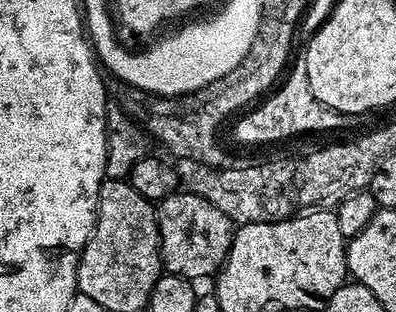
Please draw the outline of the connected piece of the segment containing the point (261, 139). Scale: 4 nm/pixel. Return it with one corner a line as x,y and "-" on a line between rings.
297,54
289,70
286,83
276,92
271,92
250,110
243,112
236,120
234,127
235,139
244,145
266,145
282,140
284,137
302,135
304,133
322,133
332,129
346,129
356,127
362,122
361,116
344,114
322,105
312,91
304,84
305,57

